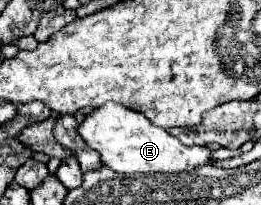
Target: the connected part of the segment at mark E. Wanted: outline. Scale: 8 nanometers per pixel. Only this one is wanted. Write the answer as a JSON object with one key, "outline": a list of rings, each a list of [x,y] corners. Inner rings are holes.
{"outline":[[[106,102],[78,124],[82,140],[100,154],[102,164],[122,174],[148,174],[148,172],[182,172],[194,170],[212,158],[206,146],[186,146],[178,138],[170,136],[164,128],[154,126],[146,116],[124,108],[122,104]]]}

